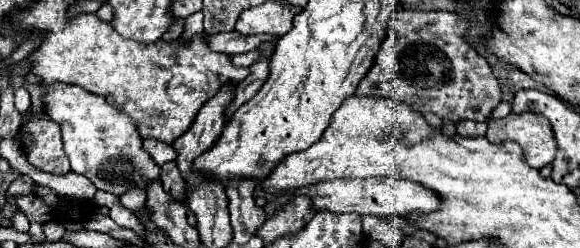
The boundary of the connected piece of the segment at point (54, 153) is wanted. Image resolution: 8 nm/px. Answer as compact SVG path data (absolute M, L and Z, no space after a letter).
M32 116L28 122L22 124L22 130L28 130L34 136L34 146L26 152L32 166L50 174L70 172L68 158L62 150L60 126L56 126L56 122L52 122L48 116Z

